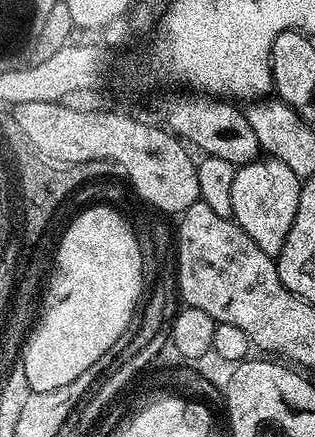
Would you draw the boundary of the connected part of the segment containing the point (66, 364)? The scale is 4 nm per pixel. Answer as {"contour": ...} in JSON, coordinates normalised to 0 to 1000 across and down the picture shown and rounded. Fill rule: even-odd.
{"contour":[[[324,462],[260,474],[251,483],[257,487],[210,517],[181,558],[168,634],[156,652],[140,652],[124,721],[73,778],[79,808],[67,815],[60,842],[73,867],[92,879],[95,897],[146,897],[213,883],[238,874],[251,856],[305,844],[305,833],[381,783],[384,767],[397,757],[406,762],[425,739],[429,716],[454,686],[448,648],[467,638],[467,625],[457,590],[444,586],[441,540],[422,533],[419,517],[368,481],[368,474]]]}

